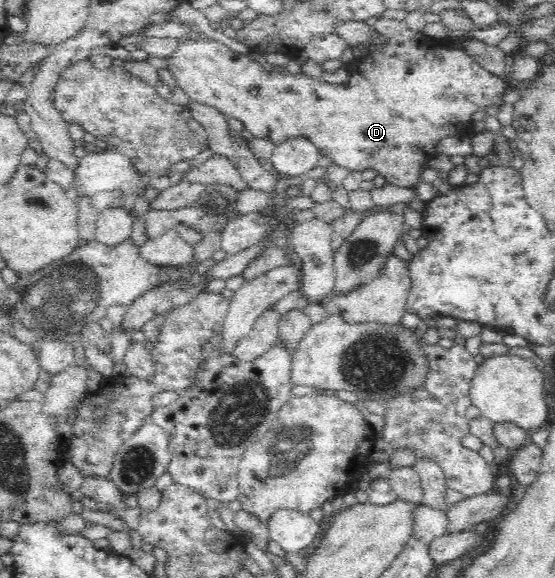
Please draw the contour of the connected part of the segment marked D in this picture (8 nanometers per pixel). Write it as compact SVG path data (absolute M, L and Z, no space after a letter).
M377 19L373 27L376 28L379 35L385 36L387 40L378 45L375 49L371 49L369 55L365 56L349 74L349 80L341 84L330 84L325 82L323 79L311 78L310 76L300 74L288 74L286 72L268 72L262 65L256 60L239 54L230 49L230 47L224 45L220 41L214 41L214 39L198 38L194 40L180 40L178 47L174 53L170 53L166 57L166 67L176 79L177 87L184 90L184 93L194 101L205 103L210 107L219 109L224 115L228 117L234 117L241 121L245 129L253 134L254 138L258 139L270 139L274 145L278 145L288 138L303 137L312 142L320 152L320 155L325 155L329 159L333 160L336 165L347 167L354 171L364 171L366 169L376 170L378 174L382 175L387 183L397 187L414 187L419 183L421 179L421 171L426 167L427 161L436 155L434 147L440 139L446 137L463 137L466 132L468 125L471 123L471 117L476 111L485 111L490 106L499 107L502 103L502 95L505 90L508 89L508 80L501 77L495 76L493 73L486 71L482 66L474 61L464 49L458 47L442 47L440 38L430 39L430 48L426 45L426 35L423 32L416 32L406 26L403 20L398 19Z

